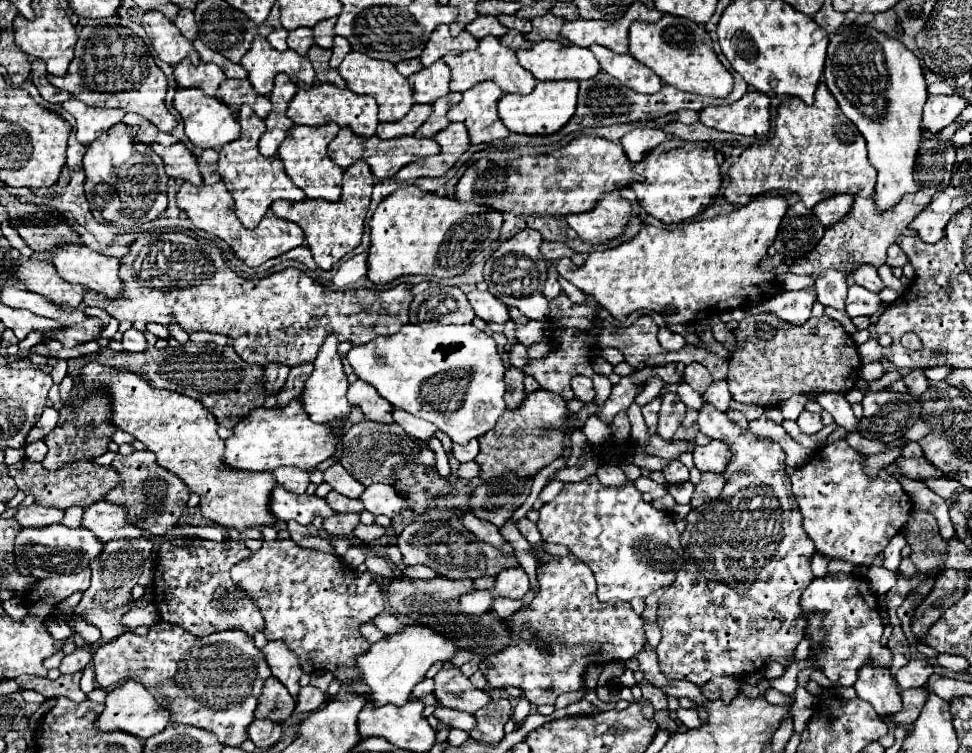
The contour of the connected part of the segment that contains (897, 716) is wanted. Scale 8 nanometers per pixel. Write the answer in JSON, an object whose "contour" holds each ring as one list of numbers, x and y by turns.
{"contour":[[911,688,911,690,903,690,903,708,901,712,895,712,893,716,885,716,883,722,887,726,897,726,897,724,913,724,921,712,921,706,925,704,929,696,929,690,925,688]]}

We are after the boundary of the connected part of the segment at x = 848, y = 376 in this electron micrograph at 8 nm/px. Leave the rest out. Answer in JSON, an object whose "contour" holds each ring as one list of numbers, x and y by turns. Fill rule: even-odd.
{"contour":[[747,314,735,330,737,350,729,358,727,384,735,402,775,406,791,394,845,394,855,386,861,360,849,334,839,322,811,318,805,326,789,326,773,314]]}

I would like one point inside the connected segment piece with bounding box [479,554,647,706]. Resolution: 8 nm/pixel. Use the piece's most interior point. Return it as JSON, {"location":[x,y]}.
{"location":[578,630]}

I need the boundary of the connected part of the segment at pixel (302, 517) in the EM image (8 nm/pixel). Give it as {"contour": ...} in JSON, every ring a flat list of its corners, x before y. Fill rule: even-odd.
{"contour":[[275,486,271,492,269,512,273,512,277,520,283,520,283,522,297,520,299,524,311,524,315,516,329,518,335,514,323,498,307,496,307,494,299,496,283,490,281,486]]}

